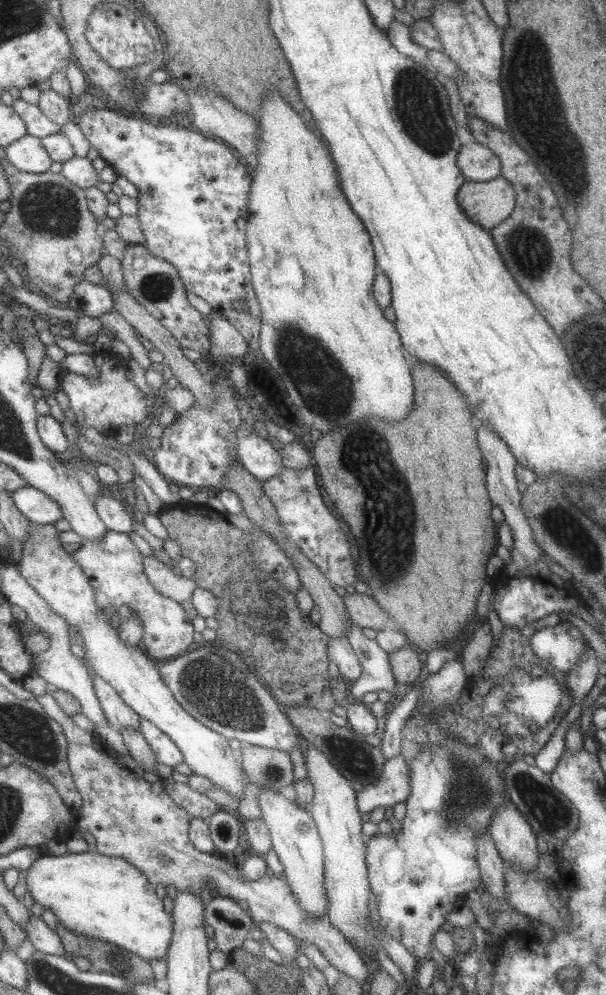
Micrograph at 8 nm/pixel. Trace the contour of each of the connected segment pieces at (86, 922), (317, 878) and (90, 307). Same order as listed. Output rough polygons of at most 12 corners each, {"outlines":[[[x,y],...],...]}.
{"outlines":[[[58,849],[27,890],[66,930],[146,961],[174,934],[123,858]],[[258,790],[271,845],[303,912],[327,914],[324,849],[310,810]],[[86,279],[67,305],[93,317],[114,310],[108,288]]]}

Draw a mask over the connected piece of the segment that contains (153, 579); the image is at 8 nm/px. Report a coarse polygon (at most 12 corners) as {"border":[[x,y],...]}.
{"border":[[144,556],[146,576],[162,596],[192,600],[194,578],[156,557]]}

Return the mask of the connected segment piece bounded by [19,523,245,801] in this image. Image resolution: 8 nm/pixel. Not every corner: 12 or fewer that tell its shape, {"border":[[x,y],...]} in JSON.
{"border":[[30,523],[21,575],[86,645],[92,673],[241,801],[229,740],[128,646],[54,525]]}

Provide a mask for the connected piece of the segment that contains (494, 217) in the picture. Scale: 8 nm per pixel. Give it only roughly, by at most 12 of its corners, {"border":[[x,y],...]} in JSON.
{"border":[[502,176],[466,180],[457,201],[491,230],[514,210],[516,191]]}

